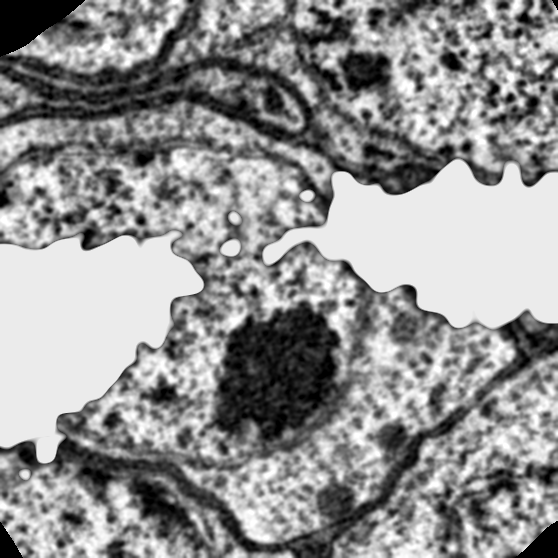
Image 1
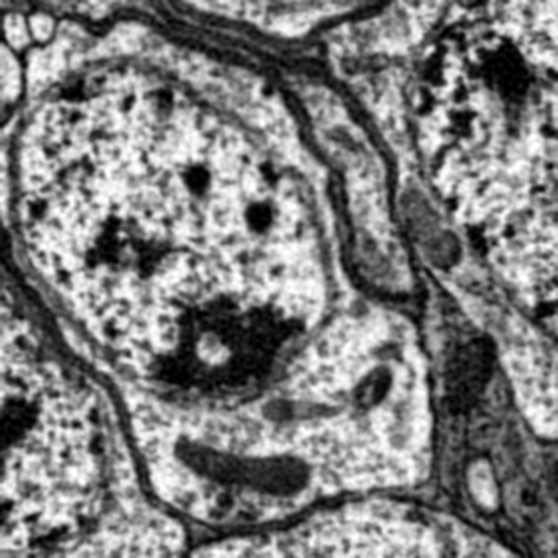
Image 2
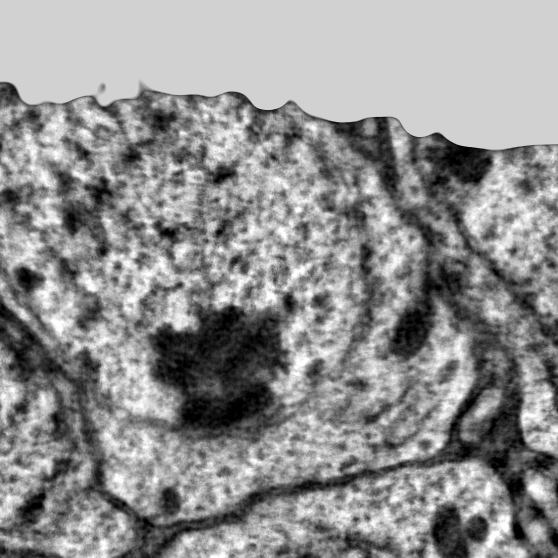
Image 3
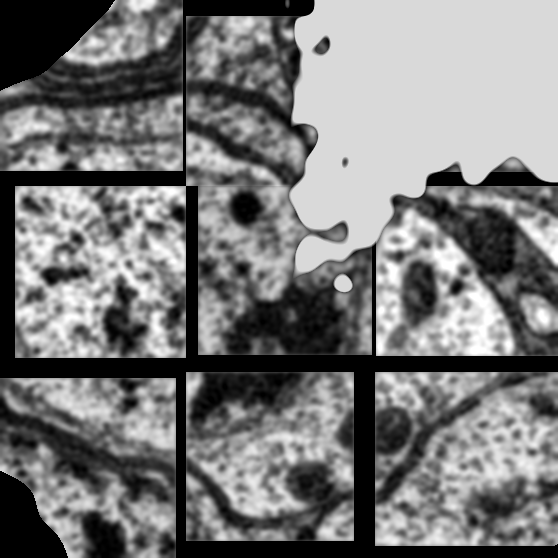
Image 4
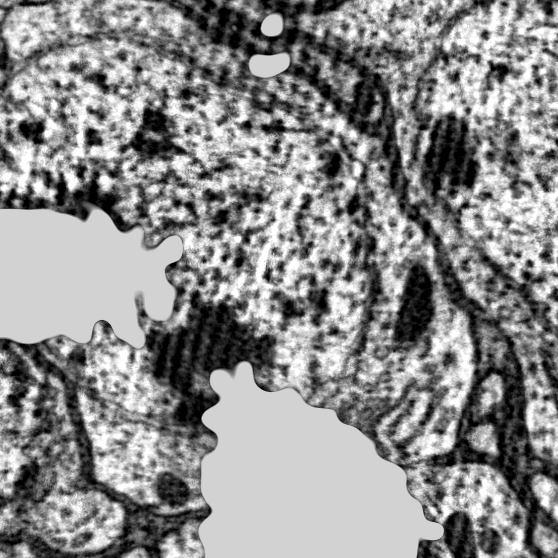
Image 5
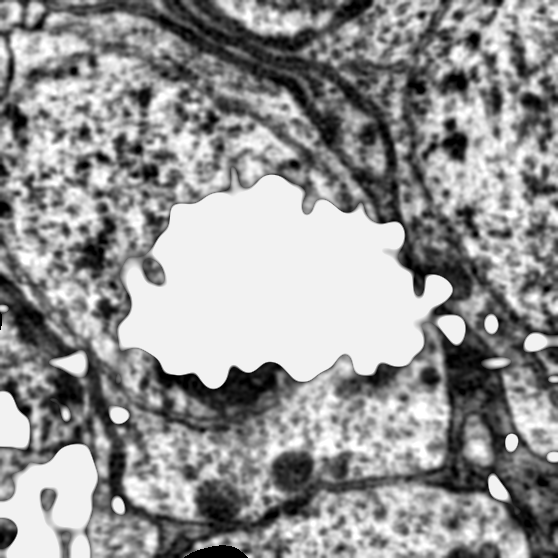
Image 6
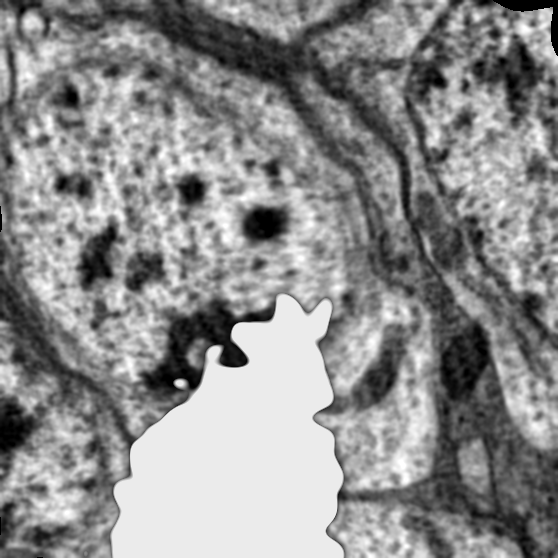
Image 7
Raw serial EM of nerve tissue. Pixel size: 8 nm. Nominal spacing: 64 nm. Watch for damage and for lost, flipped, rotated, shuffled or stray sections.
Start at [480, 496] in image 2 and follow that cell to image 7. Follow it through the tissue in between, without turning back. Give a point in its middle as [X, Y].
[474, 466]

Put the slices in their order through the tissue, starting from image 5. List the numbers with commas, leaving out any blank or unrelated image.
5, 3, 1, 6, 4, 7, 2

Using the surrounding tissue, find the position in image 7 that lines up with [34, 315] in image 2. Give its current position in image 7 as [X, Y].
[32, 330]

